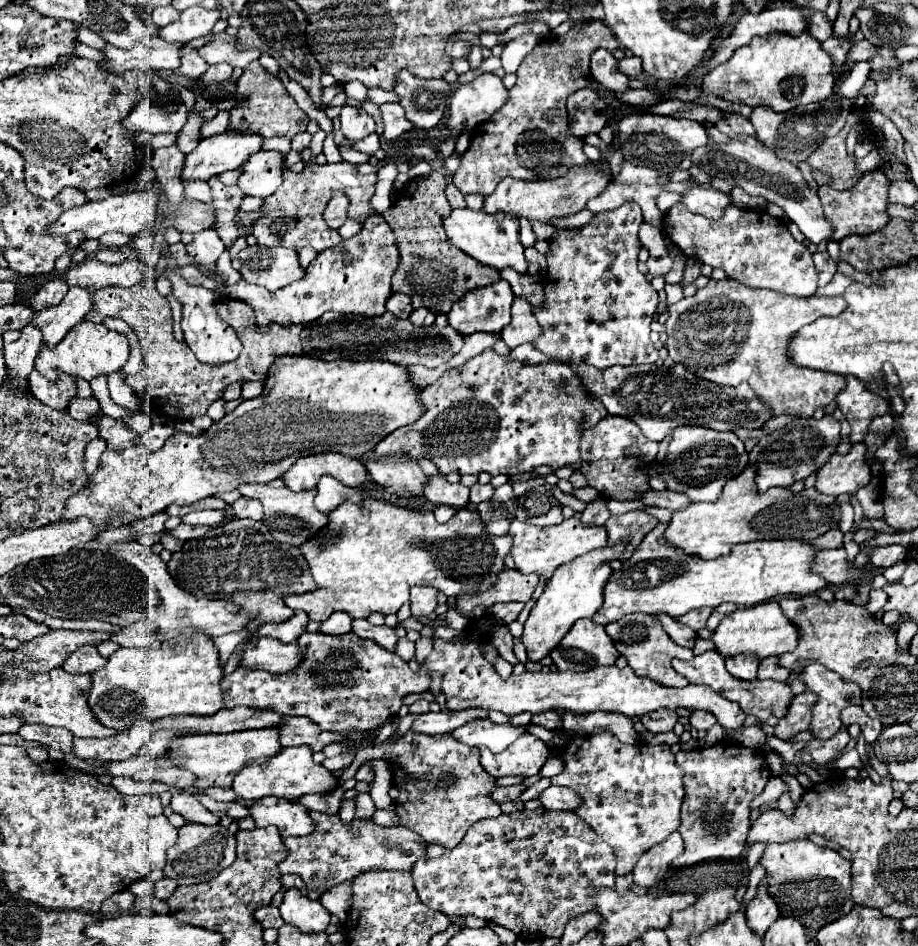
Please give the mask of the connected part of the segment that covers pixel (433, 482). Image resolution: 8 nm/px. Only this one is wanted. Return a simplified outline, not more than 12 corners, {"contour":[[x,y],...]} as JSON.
{"contour":[[429,478],[425,498],[461,510],[469,504],[469,488]]}

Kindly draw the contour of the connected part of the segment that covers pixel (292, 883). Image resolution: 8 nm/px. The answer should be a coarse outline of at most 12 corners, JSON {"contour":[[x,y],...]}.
{"contour":[[283,874],[285,888],[297,888],[307,894],[305,882],[297,874]]}

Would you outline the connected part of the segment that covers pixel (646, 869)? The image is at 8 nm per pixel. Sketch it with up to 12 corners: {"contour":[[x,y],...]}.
{"contour":[[681,834],[643,854],[633,870],[635,884],[655,886],[683,852]]}

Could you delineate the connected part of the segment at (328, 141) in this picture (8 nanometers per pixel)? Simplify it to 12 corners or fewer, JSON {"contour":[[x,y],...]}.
{"contour":[[333,133],[327,135],[323,153],[328,163],[342,161]]}

